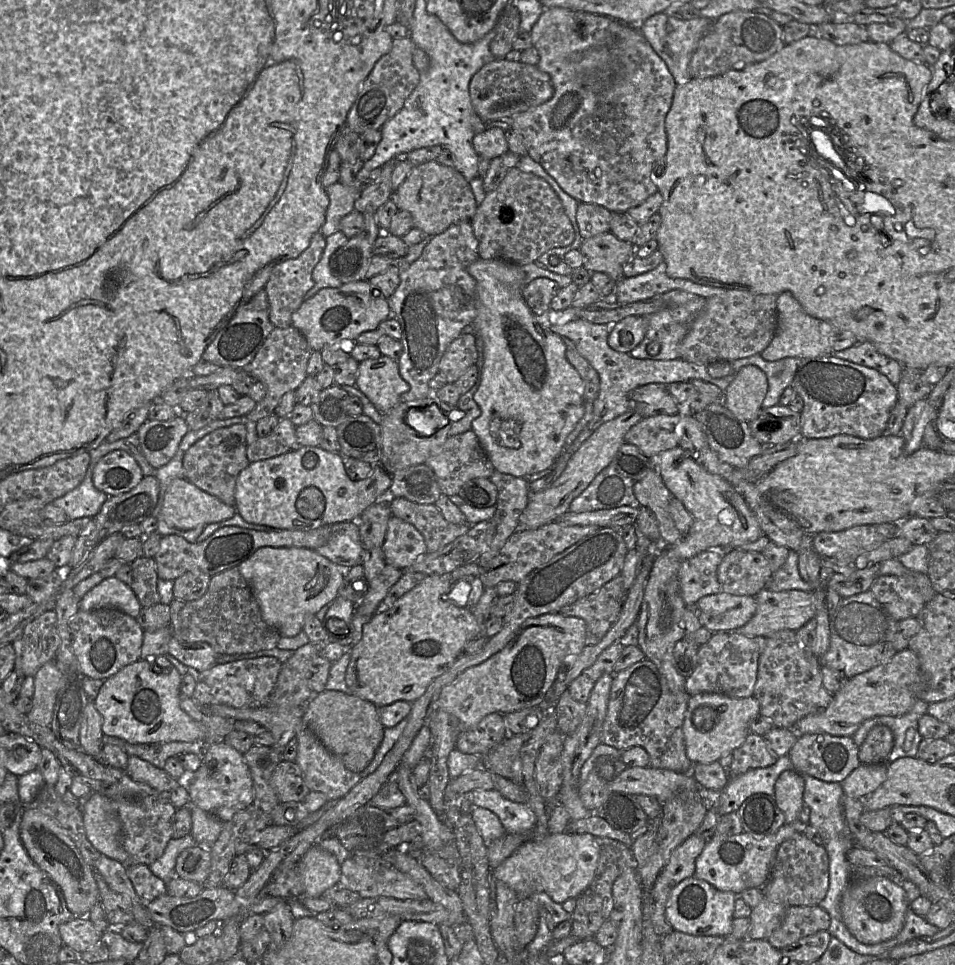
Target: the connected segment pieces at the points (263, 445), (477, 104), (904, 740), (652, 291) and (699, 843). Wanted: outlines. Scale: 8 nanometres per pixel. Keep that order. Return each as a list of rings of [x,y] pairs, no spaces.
[[[281,418],[273,431],[247,445],[247,458],[250,463],[266,460],[287,453],[296,448],[296,426],[288,418]]]
[[[495,59],[484,65],[471,79],[469,94],[475,113],[485,122],[509,119],[510,117],[539,106],[554,94],[549,74],[539,70],[537,65],[520,61]]]
[[[916,699],[913,707],[904,715],[877,716],[864,721],[853,735],[855,744],[860,748],[873,727],[884,725],[891,729],[894,737],[887,762],[892,763],[902,757],[917,757],[918,747],[923,739],[918,731],[918,721],[927,713],[928,704]]]
[[[662,261],[651,271],[630,278],[624,277],[616,282],[613,294],[603,298],[608,303],[629,304],[672,290],[686,291],[706,299],[725,291],[724,288],[702,285],[687,279],[670,278],[666,269],[666,263]]]
[[[696,833],[689,836],[673,850],[657,879],[675,886],[682,880],[695,876],[696,859],[703,851],[706,842],[707,840]]]

